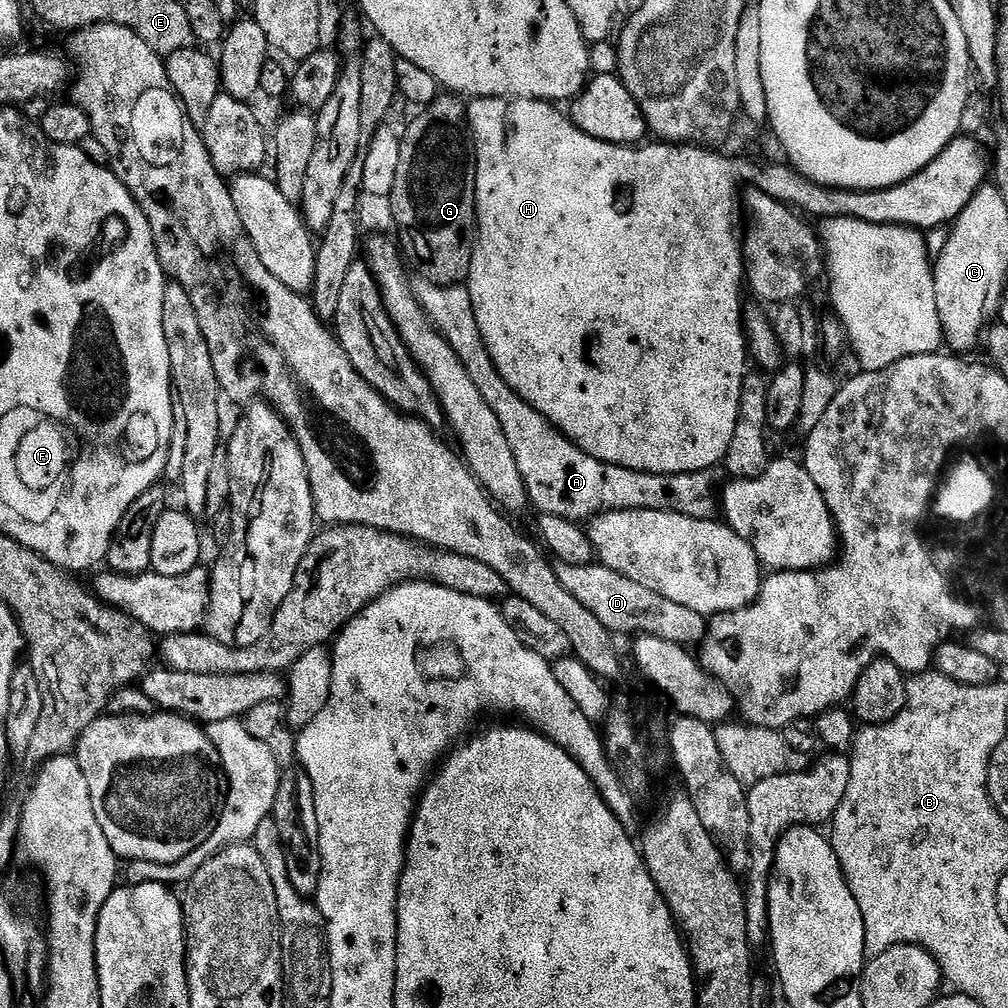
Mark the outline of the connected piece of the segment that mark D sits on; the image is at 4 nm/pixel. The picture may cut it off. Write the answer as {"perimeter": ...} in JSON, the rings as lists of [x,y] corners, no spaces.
{"perimeter":[[[599,562],[586,566],[557,563],[555,569],[558,582],[562,582],[562,586],[566,586],[566,590],[570,590],[570,594],[574,594],[574,598],[613,634],[632,632],[636,636],[653,636],[685,646],[697,645],[704,638],[706,617],[698,614],[698,610],[678,606],[678,602],[670,602],[670,598],[662,598],[662,594],[654,594],[654,590],[646,590],[646,586],[638,586],[638,582],[630,582],[630,578]]]}

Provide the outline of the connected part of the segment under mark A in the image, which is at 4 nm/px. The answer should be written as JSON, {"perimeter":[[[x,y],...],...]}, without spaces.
{"perimeter":[[[423,278],[417,281],[414,284],[416,301],[432,321],[432,327],[444,335],[446,342],[450,342],[458,354],[466,374],[474,378],[478,394],[482,394],[490,410],[498,414],[498,422],[502,422],[502,434],[506,434],[506,442],[510,442],[510,450],[514,450],[514,462],[518,462],[528,499],[531,507],[537,508],[537,513],[577,522],[588,522],[602,512],[616,510],[662,510],[699,520],[710,520],[717,515],[718,500],[712,497],[711,471],[646,474],[638,470],[626,470],[586,454],[578,445],[566,439],[552,423],[542,418],[542,414],[538,414],[538,410],[534,410],[534,406],[510,390],[502,374],[498,374],[482,342],[467,287],[443,288]]]}

